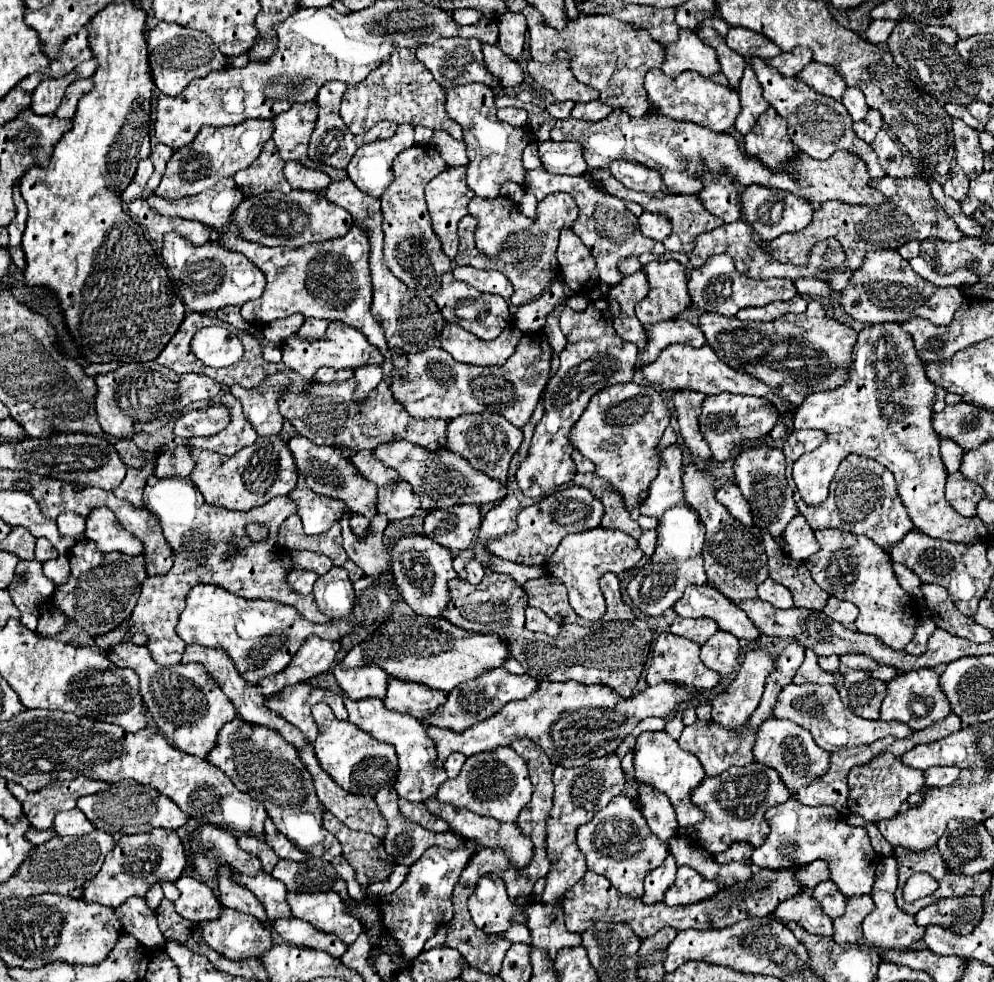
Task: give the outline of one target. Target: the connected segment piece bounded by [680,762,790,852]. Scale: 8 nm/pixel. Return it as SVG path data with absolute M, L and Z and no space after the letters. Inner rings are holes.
M752 762L742 768L732 766L728 768L728 772L706 778L704 784L700 784L700 788L692 796L692 802L706 812L706 818L704 822L696 824L694 832L680 828L680 834L694 836L700 842L700 846L708 852L722 852L728 844L742 842L742 840L760 846L764 844L770 832L764 820L764 812L772 806L784 804L788 798L790 798L788 786L782 782L776 770L758 762Z

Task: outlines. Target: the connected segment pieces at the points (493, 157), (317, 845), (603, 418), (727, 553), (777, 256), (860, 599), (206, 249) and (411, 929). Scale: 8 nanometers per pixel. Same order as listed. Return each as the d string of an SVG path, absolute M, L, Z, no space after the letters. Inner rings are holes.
M466 84L446 90L446 112L464 130L468 152L468 186L480 198L498 198L506 182L524 184L526 168L522 166L522 152L528 146L528 128L510 126L496 120L496 102L492 88L486 84Z
M240 718L224 724L216 748L206 756L214 766L234 780L236 788L264 804L276 828L288 836L300 850L331 862L342 853L342 845L324 826L324 804L316 798L314 780L300 760L298 748L288 744L276 730L248 724Z
M616 384L592 396L588 408L572 428L572 444L594 462L596 474L616 490L624 506L632 512L640 506L640 494L650 486L658 472L658 452L654 446L670 424L670 412L664 398L648 384Z
M688 466L684 476L684 500L688 506L692 506L704 528L706 528L706 542L704 542L704 564L706 564L706 574L708 574L708 586L720 590L724 596L732 600L750 600L756 598L756 582L764 582L768 578L768 558L764 550L764 542L760 532L754 528L742 526L738 520L734 520L728 510L716 502L714 498L714 480L710 478L708 472Z
M884 176L884 178L872 180L872 188L888 196L888 204L880 204L880 208L860 208L860 206L826 202L818 210L814 210L814 218L806 228L778 236L776 240L770 240L770 242L760 240L758 246L778 262L806 264L808 250L816 242L828 236L834 236L840 240L846 252L846 262L840 266L840 270L846 270L846 268L856 270L862 266L864 256L870 250L898 248L908 240L924 240L932 236L940 236L942 240L948 240L948 242L958 242L964 236L962 230L956 226L956 222L932 198L930 180L926 176L906 176L906 178Z
M830 528L818 530L816 540L820 544L820 550L806 560L806 568L810 570L814 582L820 588L824 588L830 596L850 600L858 606L860 614L854 622L858 632L878 636L890 648L902 650L912 638L920 608L916 604L914 610L912 598L896 582L888 552L880 550L866 536L856 536L842 530L830 530ZM908 602L910 602L910 614L908 614Z
M168 234L164 238L162 260L172 280L176 294L182 298L186 312L214 312L224 306L242 306L244 302L256 300L264 292L266 276L256 268L244 254L230 252L218 242L206 242L204 246L188 244L178 234Z
M466 840L464 848L456 848L456 850L444 850L436 846L428 848L420 856L420 860L416 860L410 866L410 872L406 874L404 882L392 894L380 898L380 914L382 914L384 928L392 938L400 942L406 960L416 958L422 952L424 942L430 936L434 936L436 928L446 924L452 918L452 900L450 900L452 888L460 872L466 868L474 848L476 842L470 840Z

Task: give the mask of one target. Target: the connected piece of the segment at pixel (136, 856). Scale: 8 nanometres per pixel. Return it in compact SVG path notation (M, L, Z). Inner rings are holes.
M150 830L144 834L124 834L114 850L106 856L100 872L84 884L84 900L98 902L110 908L120 906L130 896L144 896L150 886L174 882L186 866L184 846L174 830Z

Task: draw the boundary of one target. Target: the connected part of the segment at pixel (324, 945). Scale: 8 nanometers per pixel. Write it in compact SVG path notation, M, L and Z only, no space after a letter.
M300 918L278 920L274 924L274 928L292 946L308 946L308 948L324 950L324 952L328 952L332 956L338 956L338 958L348 948L348 946L344 946L344 942L338 936L328 934L328 932L320 932L318 928L314 928L312 924L308 924L306 920L300 920Z

